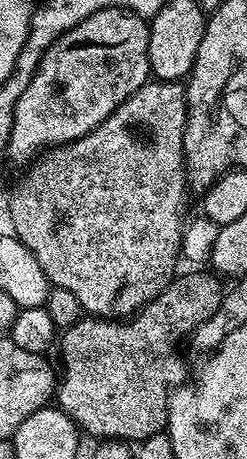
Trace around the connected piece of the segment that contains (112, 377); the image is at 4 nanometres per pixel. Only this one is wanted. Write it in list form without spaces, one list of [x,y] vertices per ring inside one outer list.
[[[192,269],[189,275],[173,278],[161,295],[127,321],[81,317],[59,336],[62,374],[54,399],[85,436],[97,435],[100,441],[139,441],[167,428],[168,400],[185,382],[180,342],[206,317],[214,317],[226,294],[220,288],[221,280],[205,271]]]

